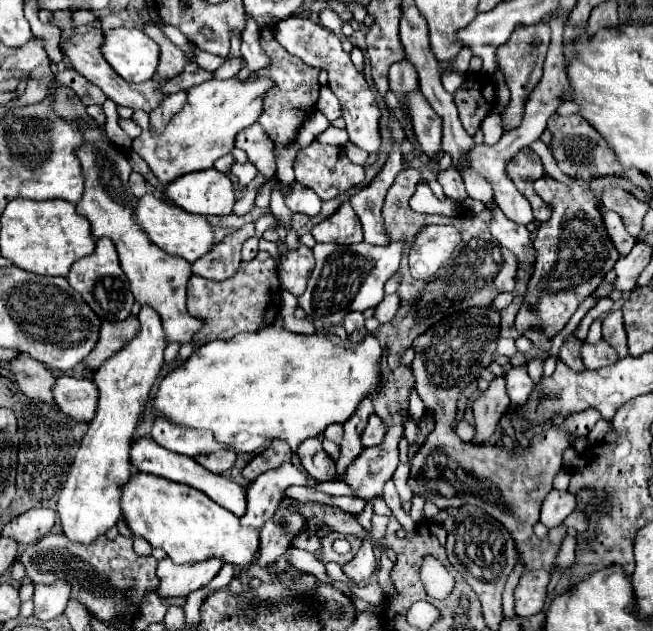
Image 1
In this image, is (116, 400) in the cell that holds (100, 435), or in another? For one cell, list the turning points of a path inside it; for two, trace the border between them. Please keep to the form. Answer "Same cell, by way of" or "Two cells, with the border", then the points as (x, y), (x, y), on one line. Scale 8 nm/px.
Same cell, by way of (101, 430)

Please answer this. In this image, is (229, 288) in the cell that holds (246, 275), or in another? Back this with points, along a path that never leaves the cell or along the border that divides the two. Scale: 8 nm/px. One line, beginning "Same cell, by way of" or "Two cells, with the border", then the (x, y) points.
Same cell, by way of (236, 283)

